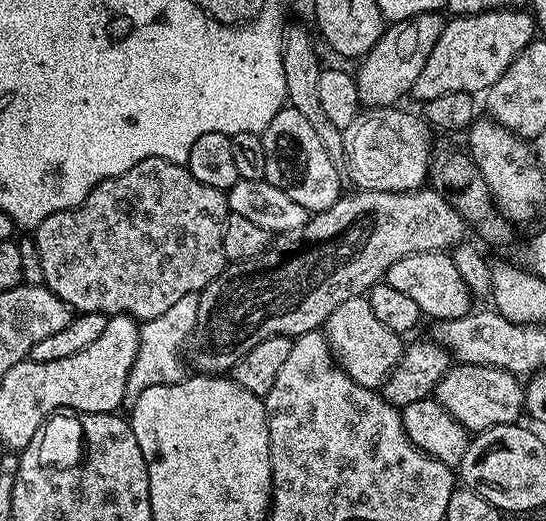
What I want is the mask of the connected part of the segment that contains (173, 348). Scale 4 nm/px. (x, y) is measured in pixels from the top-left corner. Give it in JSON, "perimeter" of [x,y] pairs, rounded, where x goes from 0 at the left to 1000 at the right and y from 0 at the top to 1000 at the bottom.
{"perimeter":[[[344,562],[310,589],[299,605],[284,614],[260,618],[253,630],[251,681],[244,691],[244,704],[234,716],[229,735],[229,754],[223,779],[240,789],[255,766],[255,758],[269,745],[291,739],[319,739],[333,729],[339,720],[337,702],[328,697],[328,678],[348,645],[353,622],[364,605],[364,568],[359,562]]]}

